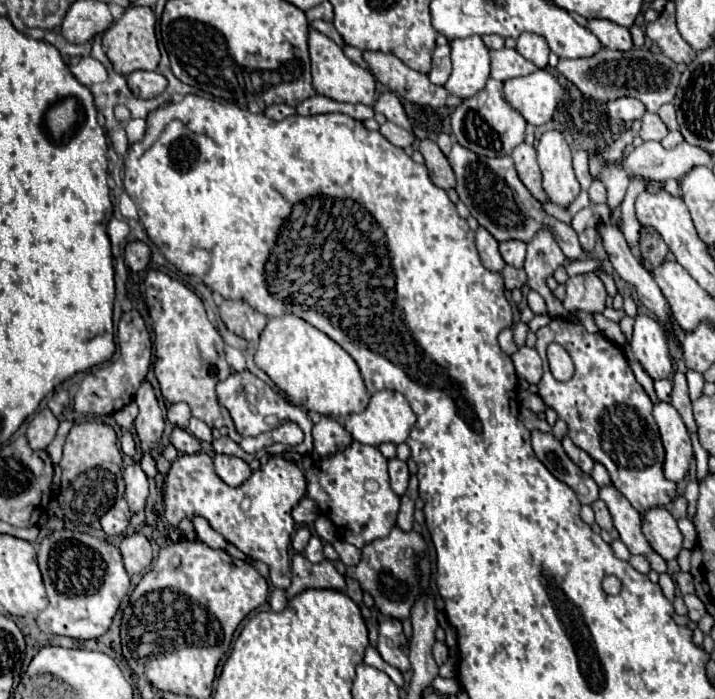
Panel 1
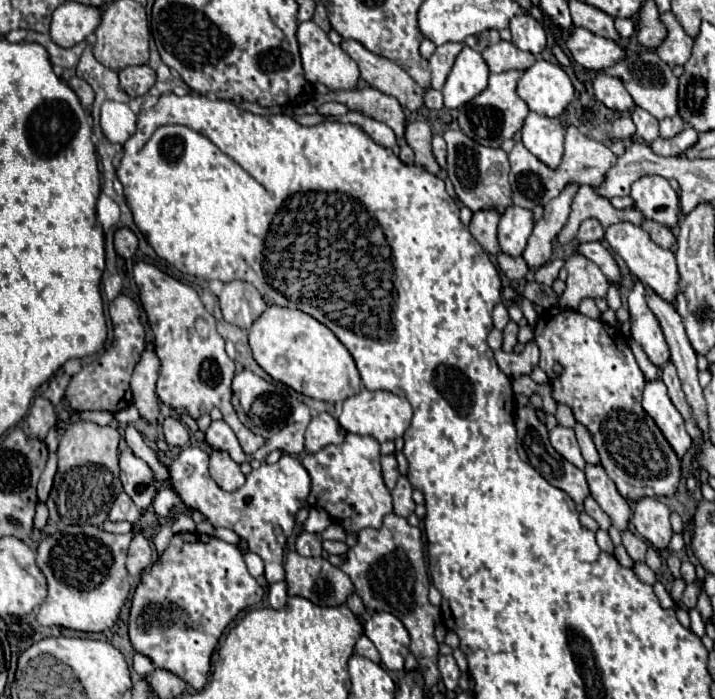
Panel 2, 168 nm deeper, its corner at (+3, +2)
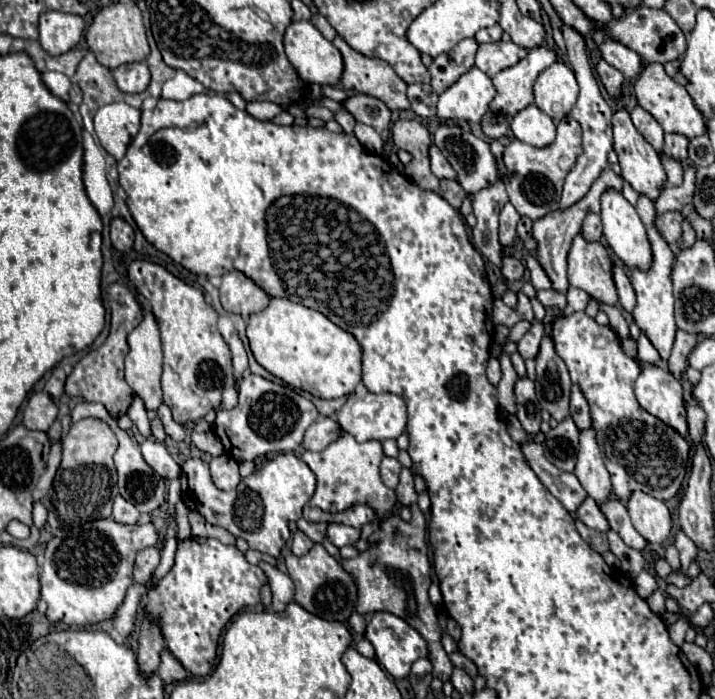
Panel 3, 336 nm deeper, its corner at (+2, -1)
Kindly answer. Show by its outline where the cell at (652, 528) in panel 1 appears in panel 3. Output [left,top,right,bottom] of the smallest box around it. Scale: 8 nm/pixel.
[628,491,672,545]

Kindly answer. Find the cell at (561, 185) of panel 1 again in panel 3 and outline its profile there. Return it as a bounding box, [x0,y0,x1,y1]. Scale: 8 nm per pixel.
[512,105,556,149]

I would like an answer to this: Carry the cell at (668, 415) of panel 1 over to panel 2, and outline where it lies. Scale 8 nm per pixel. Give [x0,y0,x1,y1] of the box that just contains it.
[641,378,691,458]

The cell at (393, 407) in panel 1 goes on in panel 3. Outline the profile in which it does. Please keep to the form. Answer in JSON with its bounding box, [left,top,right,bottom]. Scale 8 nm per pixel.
[338,393,408,443]

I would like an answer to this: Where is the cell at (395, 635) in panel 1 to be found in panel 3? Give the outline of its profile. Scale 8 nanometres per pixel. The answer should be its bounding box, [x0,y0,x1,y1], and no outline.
[366,613,426,677]

